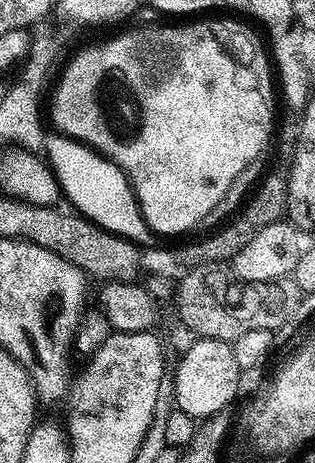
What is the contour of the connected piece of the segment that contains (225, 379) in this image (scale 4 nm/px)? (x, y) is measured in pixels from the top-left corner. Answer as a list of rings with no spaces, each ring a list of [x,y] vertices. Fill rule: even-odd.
[[[197,338],[184,351],[180,364],[174,370],[174,403],[182,413],[190,413],[190,417],[202,420],[209,415],[231,408],[240,390],[240,366],[234,361],[234,349],[226,341]]]

